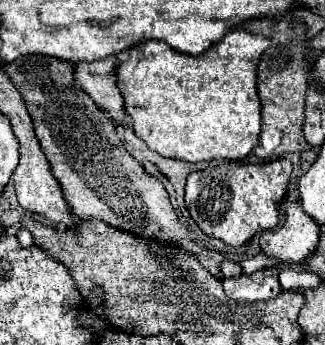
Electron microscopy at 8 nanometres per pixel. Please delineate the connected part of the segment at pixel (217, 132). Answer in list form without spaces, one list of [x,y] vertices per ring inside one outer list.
[[[245,30],[229,32],[201,56],[181,54],[161,40],[143,40],[131,48],[129,60],[116,69],[117,86],[125,100],[127,114],[133,118],[133,130],[151,150],[165,158],[185,162],[209,162],[215,158],[243,160],[259,140],[261,100],[257,94],[257,64],[263,50],[271,44],[267,36]]]

